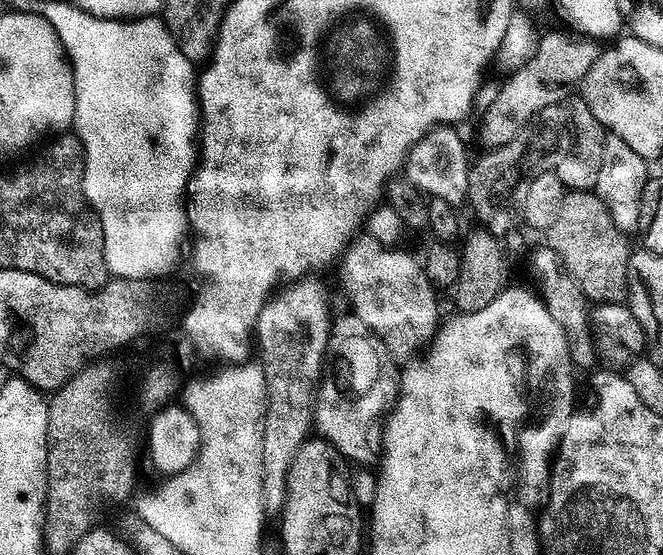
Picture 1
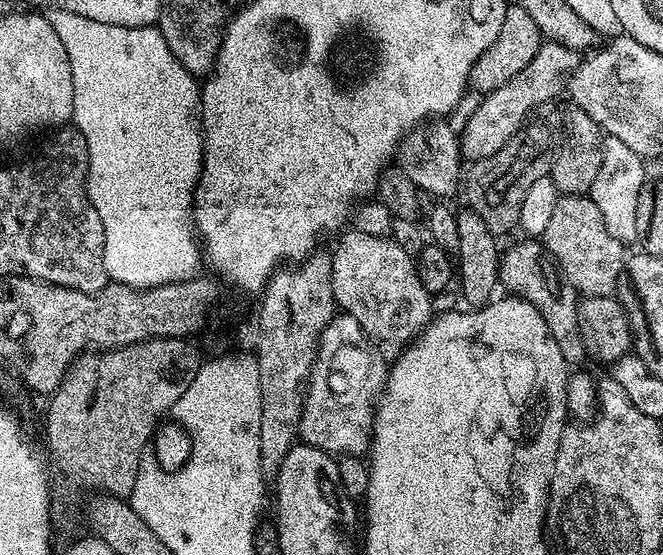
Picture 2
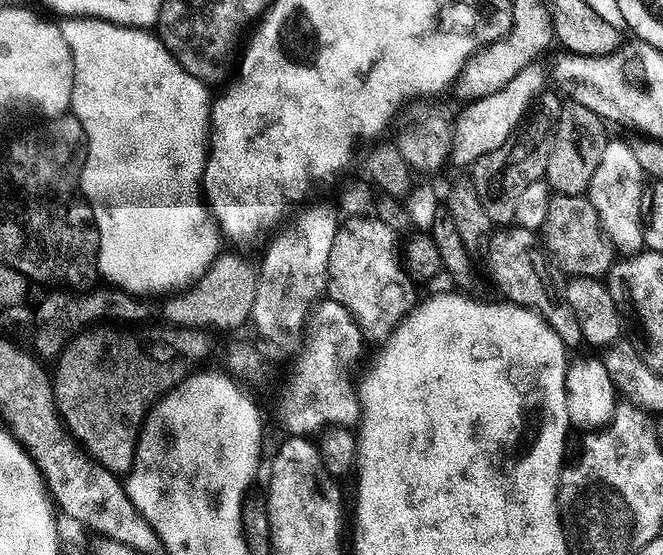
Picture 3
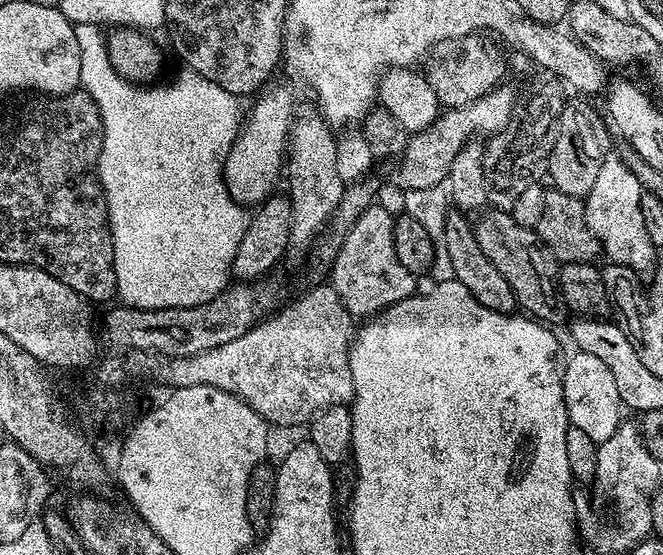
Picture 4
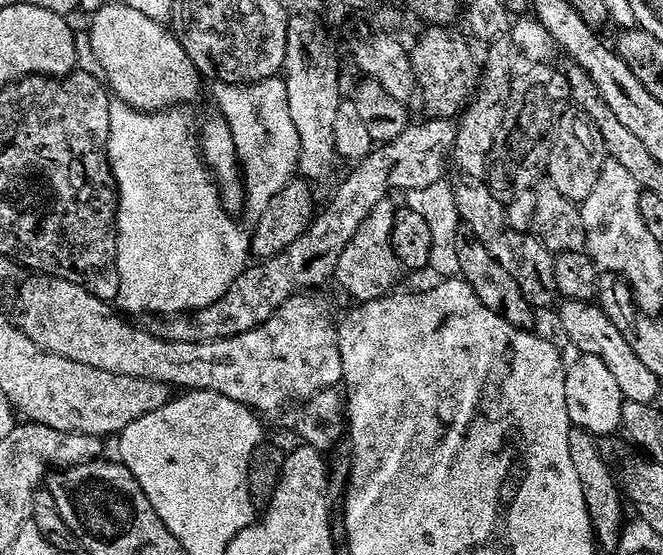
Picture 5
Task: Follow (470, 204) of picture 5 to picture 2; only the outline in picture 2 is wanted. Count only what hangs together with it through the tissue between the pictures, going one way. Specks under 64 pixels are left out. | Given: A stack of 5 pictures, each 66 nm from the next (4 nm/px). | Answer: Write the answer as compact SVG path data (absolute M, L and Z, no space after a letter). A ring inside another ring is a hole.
M520 238L517 244L512 244L508 249L500 252L500 279L499 283L505 288L505 293L532 304L540 312L540 317L547 322L552 336L558 342L564 359L569 365L576 366L580 359L585 359L586 349L580 335L580 322L575 311L568 308L560 308L548 280L544 277L544 268L540 265L540 252L542 256L542 244L536 238Z

